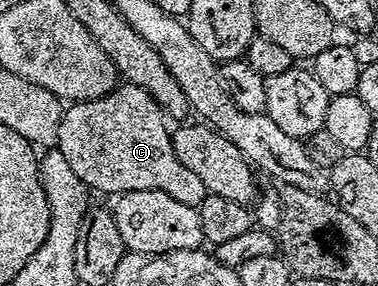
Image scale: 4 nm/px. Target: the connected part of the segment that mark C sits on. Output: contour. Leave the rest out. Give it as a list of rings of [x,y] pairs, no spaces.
[[[122,83],[103,97],[69,104],[63,110],[56,148],[71,165],[72,171],[93,192],[96,190],[115,196],[136,190],[158,190],[172,195],[184,206],[197,208],[207,195],[206,188],[201,178],[193,174],[176,156],[173,136],[165,120],[166,115],[154,97],[148,95],[143,88]]]

